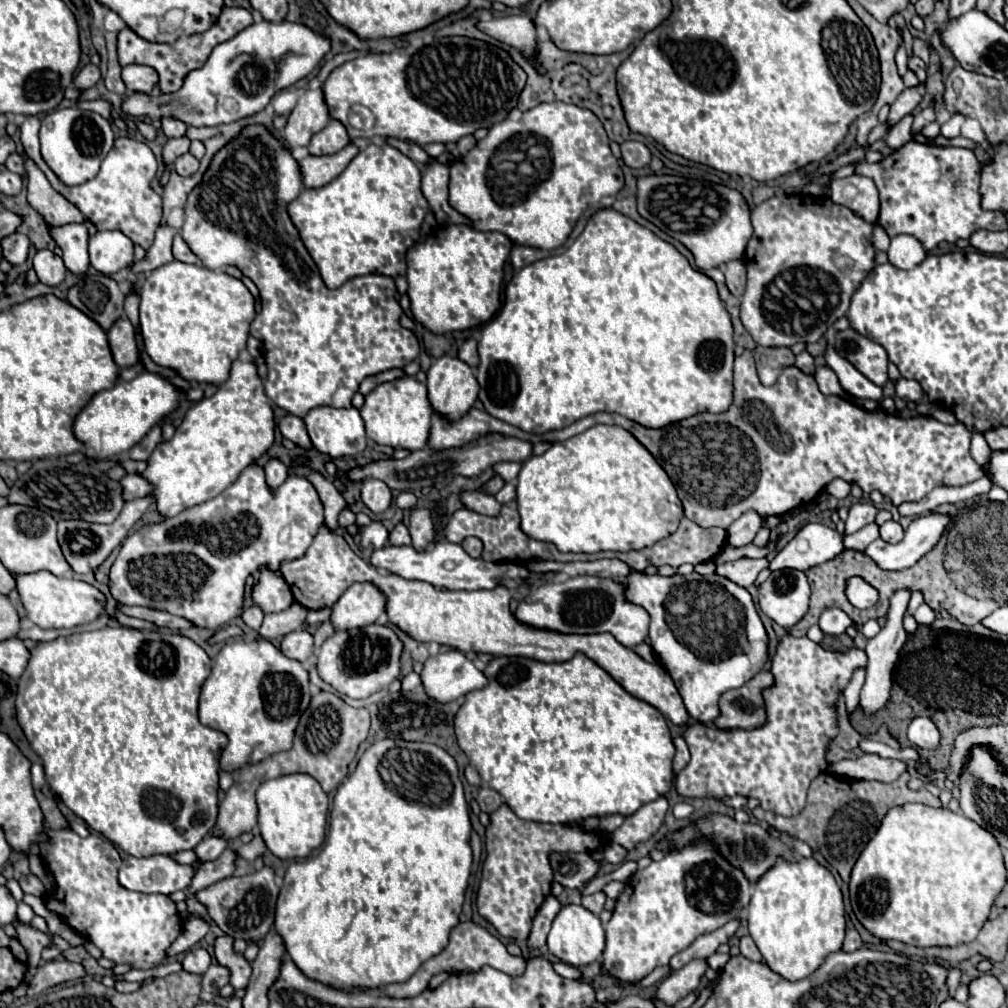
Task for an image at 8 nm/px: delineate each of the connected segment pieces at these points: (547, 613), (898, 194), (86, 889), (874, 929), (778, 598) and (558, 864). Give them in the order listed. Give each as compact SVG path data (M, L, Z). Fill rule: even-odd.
M573 577L561 583L543 583L529 597L525 597L515 617L531 627L553 629L559 633L611 633L621 645L635 647L643 643L649 629L649 613L639 605L633 605L623 595L623 585L613 579L599 577Z
M917 141L905 143L901 149L893 151L889 157L881 159L879 163L869 165L863 161L857 165L857 173L871 177L879 189L879 197L881 197L879 219L881 219L881 225L885 227L885 231L889 233L889 237L895 237L901 233L915 235L927 251L937 247L941 241L953 243L957 239L969 239L975 229L987 229L987 231L1005 231L1007 229L1007 221L1001 211L985 211L981 207L981 193L979 193L981 169L983 167L979 165L977 157L969 149L937 147L937 145L917 143ZM955 179L961 181L959 187L953 185Z
M51 829L49 835L51 841L41 843L41 857L55 877L57 889L45 897L47 909L59 913L71 929L91 939L113 963L125 963L131 969L159 967L183 929L175 903L167 895L135 893L121 887L117 881L121 857L107 837L99 833L79 837L71 829Z
M905 803L889 809L883 817L875 837L853 867L849 889L853 913L875 937L883 941L897 939L915 947L957 947L971 943L979 935L1005 883L1003 847L987 829L963 813L953 813L945 807Z
M773 571L759 587L761 611L781 627L793 627L809 605L809 583L803 571Z
M553 853L555 881L567 889L581 889L601 871L601 861L589 853Z

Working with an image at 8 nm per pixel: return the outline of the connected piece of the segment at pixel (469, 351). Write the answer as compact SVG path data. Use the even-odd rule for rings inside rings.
M467 339L467 341L463 343L463 347L459 349L459 359L465 361L469 367L477 367L477 365L479 365L477 341L475 341L475 339Z

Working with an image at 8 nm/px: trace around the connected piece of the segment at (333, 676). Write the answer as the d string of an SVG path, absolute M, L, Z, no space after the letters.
M367 625L353 631L335 631L333 637L321 645L321 651L317 655L317 671L319 677L339 693L351 699L363 699L387 687L399 675L401 653L403 645L391 627Z

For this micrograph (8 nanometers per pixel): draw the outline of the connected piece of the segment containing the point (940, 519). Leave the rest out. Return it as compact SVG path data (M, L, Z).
M929 513L925 517L911 521L901 543L889 545L881 539L875 539L873 543L867 545L865 553L873 561L877 561L881 569L893 569L893 571L907 569L937 545L949 521L951 521L951 515Z

